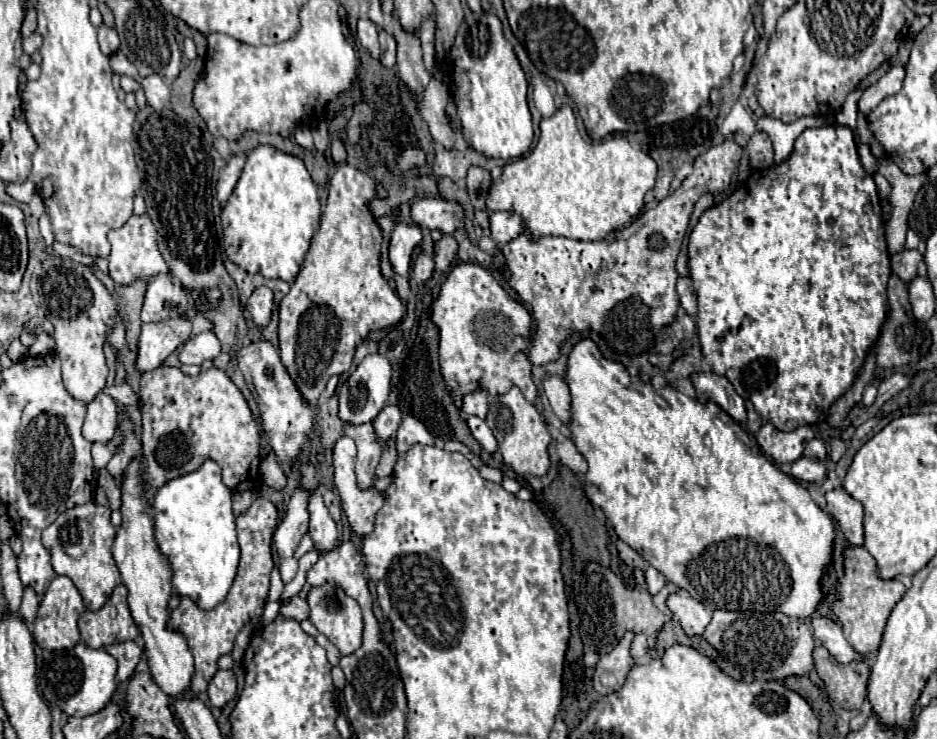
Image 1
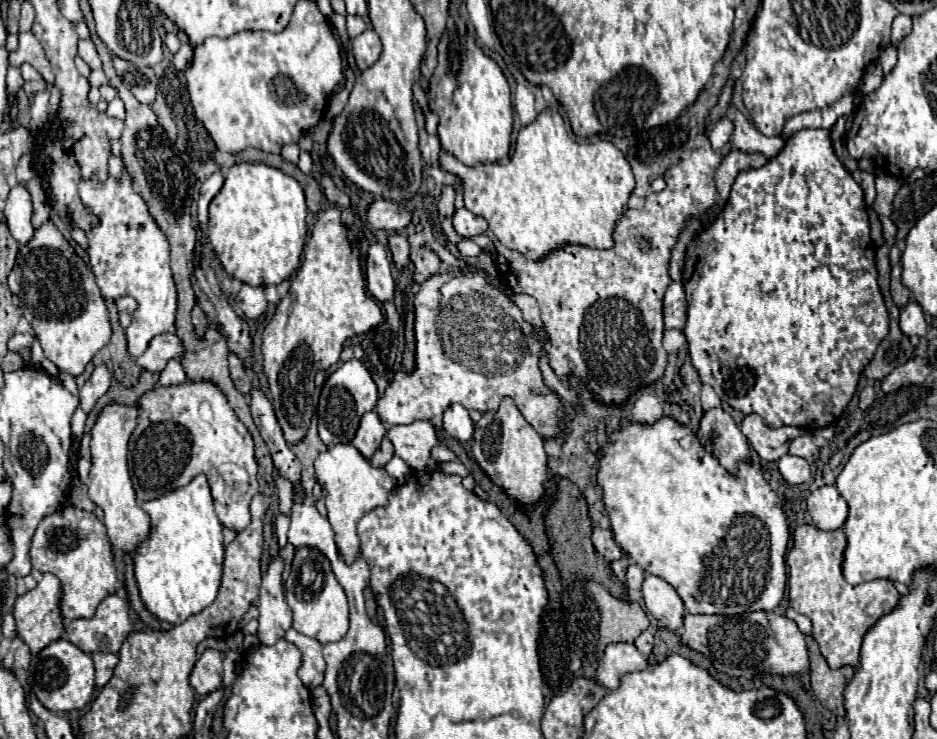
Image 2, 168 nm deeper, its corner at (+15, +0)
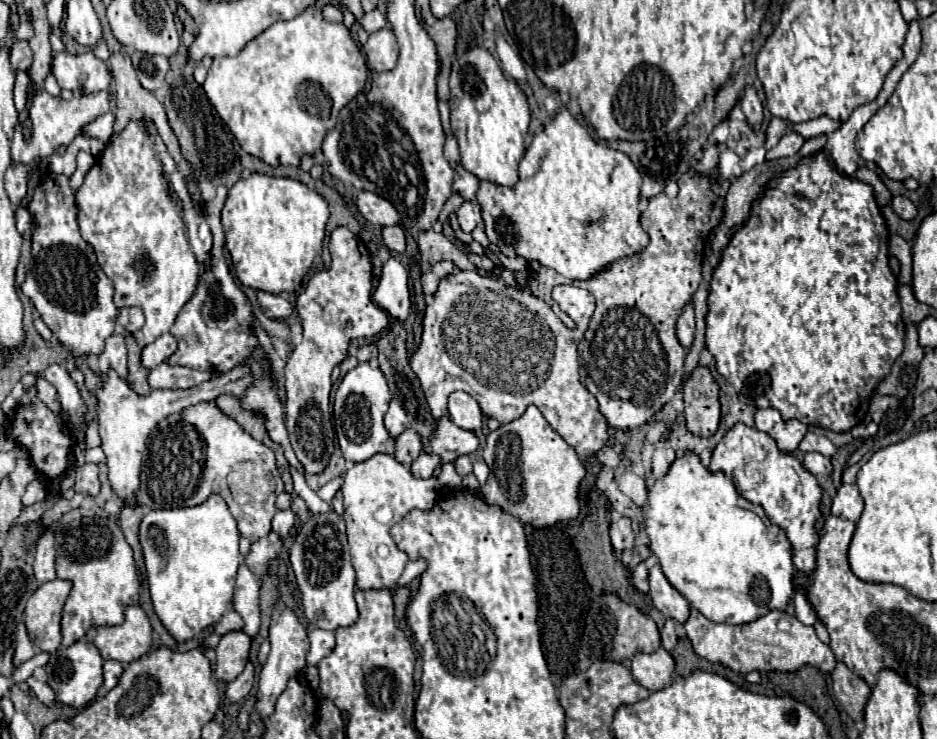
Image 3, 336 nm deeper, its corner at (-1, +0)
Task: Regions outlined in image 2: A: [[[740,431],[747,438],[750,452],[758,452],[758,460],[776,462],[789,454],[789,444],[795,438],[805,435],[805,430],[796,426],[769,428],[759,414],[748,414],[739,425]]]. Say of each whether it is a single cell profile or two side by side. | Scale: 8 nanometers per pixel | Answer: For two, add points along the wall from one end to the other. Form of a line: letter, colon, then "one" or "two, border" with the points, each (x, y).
A: one

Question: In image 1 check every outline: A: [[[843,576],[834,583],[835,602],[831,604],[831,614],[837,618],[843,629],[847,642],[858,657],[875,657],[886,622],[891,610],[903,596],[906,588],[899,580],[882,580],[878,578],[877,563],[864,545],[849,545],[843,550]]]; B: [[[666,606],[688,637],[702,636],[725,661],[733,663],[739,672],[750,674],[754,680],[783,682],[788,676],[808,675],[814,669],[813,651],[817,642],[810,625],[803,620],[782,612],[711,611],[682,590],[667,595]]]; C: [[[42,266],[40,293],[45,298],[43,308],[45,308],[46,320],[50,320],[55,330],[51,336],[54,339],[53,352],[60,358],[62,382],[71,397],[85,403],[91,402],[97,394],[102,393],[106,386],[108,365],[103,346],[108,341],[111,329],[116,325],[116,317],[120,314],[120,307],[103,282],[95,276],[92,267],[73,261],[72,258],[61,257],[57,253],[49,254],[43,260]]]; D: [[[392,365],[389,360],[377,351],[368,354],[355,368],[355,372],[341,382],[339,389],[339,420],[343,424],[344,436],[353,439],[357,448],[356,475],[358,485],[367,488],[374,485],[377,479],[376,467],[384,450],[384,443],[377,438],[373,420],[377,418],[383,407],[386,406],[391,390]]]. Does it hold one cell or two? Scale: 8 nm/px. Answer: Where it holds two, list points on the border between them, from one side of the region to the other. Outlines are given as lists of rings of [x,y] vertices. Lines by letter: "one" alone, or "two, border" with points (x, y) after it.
A: one
B: two, border (711, 611), (711, 619), (702, 631), (702, 635)
C: one
D: two, border (372, 421), (356, 425), (343, 425)

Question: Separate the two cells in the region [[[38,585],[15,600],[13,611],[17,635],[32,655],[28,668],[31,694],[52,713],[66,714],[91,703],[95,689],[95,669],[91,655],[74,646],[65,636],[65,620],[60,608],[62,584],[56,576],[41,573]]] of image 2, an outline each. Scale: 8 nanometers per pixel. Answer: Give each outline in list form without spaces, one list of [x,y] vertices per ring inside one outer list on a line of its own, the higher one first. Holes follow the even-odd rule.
[[[41,573],[38,576],[38,585],[28,589],[23,596],[18,596],[15,600],[13,611],[15,618],[17,635],[25,643],[32,657],[36,656],[46,646],[61,640],[65,636],[65,620],[62,619],[60,608],[62,600],[62,584],[56,576],[49,573]]]
[[[66,639],[56,640],[34,656],[28,668],[31,694],[52,713],[66,714],[91,703],[95,689],[95,669],[91,655]]]

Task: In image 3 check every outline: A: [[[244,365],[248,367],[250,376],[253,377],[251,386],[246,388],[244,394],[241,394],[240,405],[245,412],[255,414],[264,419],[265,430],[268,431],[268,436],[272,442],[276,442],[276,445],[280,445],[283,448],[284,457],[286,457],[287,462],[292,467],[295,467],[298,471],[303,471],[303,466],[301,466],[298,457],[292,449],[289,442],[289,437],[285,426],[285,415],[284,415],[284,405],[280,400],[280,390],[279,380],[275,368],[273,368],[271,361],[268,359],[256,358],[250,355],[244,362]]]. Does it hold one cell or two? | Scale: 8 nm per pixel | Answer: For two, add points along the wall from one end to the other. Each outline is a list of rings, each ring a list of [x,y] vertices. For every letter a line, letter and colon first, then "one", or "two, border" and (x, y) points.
A: one

